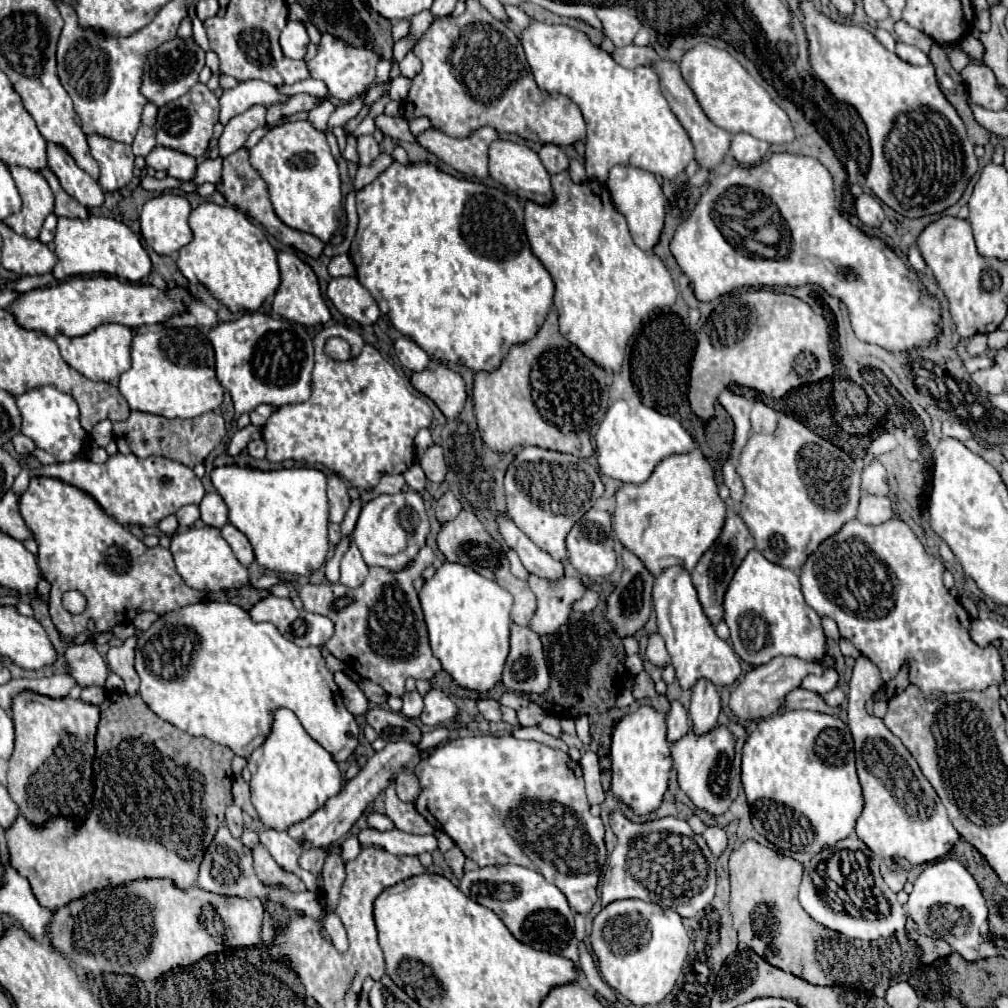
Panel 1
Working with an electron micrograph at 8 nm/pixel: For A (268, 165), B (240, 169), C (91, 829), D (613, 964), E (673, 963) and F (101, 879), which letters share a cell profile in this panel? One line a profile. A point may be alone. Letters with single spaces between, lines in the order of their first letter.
A
B
C F
D E

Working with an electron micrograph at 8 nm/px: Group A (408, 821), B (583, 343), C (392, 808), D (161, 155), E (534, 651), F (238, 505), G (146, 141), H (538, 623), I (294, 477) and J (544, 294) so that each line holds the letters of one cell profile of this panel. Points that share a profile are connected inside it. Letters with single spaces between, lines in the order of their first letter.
A C
B
D
E
F I
G
H
J

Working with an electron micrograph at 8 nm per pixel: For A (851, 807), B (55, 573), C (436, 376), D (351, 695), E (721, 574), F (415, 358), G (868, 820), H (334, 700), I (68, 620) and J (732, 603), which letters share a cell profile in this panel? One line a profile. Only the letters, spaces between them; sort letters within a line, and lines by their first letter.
A
B I
C
D
E
F
G
H
J

